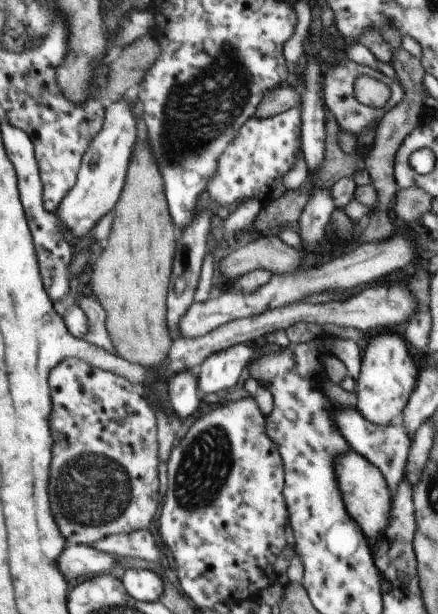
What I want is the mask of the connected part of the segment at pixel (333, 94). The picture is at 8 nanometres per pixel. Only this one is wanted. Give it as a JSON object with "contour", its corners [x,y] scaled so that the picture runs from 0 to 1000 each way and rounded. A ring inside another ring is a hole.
{"contour":[[[779,96],[774,103],[765,106],[753,106],[742,116],[744,125],[735,125],[735,168],[742,174],[749,174],[747,186],[760,187],[774,210],[795,215],[799,221],[815,225],[820,217],[842,207],[849,202],[861,204],[870,194],[893,179],[909,166],[911,160],[918,160],[925,155],[925,145],[920,145],[913,134],[900,127],[888,127],[858,112],[849,109],[838,109],[824,104],[813,104],[811,101],[797,99],[792,96]],[[820,121],[838,121],[852,129],[863,129],[872,132],[888,145],[890,156],[888,161],[879,166],[879,171],[868,176],[854,176],[847,173],[829,171],[820,168],[808,156],[806,140],[813,125]]]}

